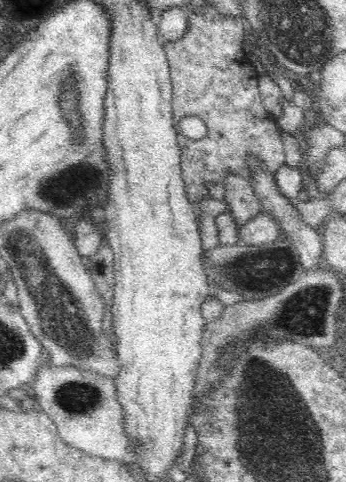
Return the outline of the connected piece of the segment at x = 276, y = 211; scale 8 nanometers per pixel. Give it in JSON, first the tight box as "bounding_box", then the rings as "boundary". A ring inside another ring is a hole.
{"bounding_box":[248,155,323,270],"boundary":[[[250,155],[250,160],[248,160],[248,169],[250,169],[250,185],[254,187],[254,193],[256,197],[260,199],[260,206],[263,212],[270,213],[276,222],[279,222],[283,237],[288,238],[294,243],[297,253],[299,254],[302,268],[306,270],[314,270],[318,266],[323,266],[323,244],[320,243],[320,236],[316,232],[315,228],[312,228],[309,224],[306,224],[300,216],[298,209],[292,204],[290,198],[286,198],[277,187],[275,183],[274,172],[270,172],[261,166],[261,162],[255,158],[255,156]]]}

